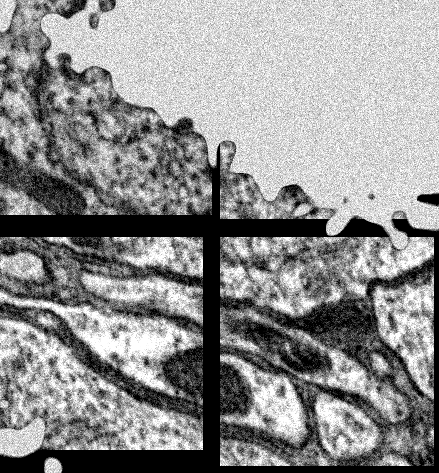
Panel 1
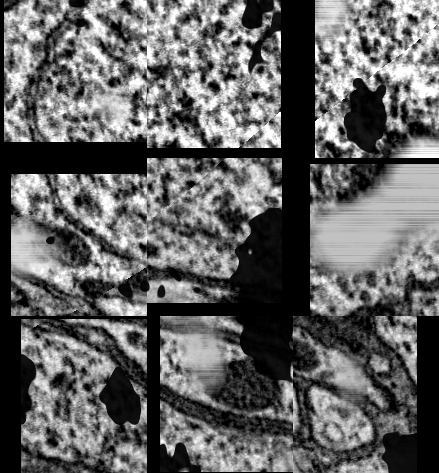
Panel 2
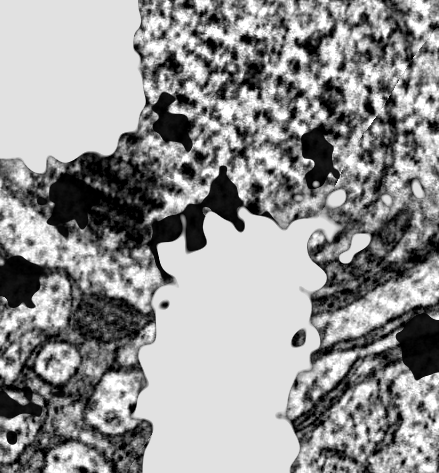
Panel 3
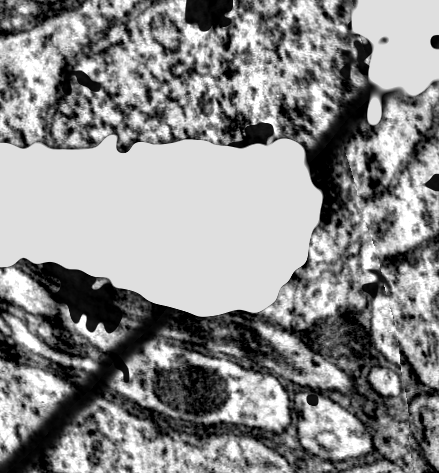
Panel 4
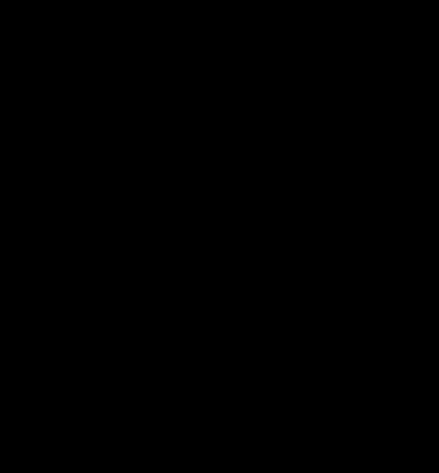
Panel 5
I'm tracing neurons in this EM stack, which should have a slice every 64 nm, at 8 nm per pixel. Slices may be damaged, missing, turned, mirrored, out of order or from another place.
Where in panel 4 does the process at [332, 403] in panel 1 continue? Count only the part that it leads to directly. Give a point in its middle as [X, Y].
[318, 413]

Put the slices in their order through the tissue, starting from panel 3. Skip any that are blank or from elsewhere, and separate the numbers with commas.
3, 4, 2, 1

